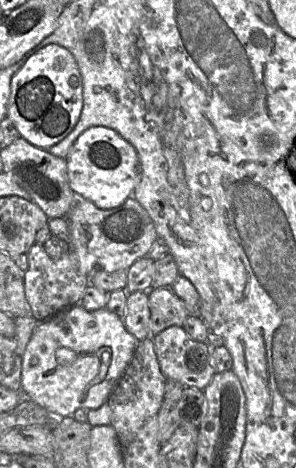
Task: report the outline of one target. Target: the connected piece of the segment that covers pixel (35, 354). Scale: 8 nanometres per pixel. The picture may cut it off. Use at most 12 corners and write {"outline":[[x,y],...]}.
{"outline":[[80,304],[39,321],[20,390],[51,416],[108,402],[138,340]]}

